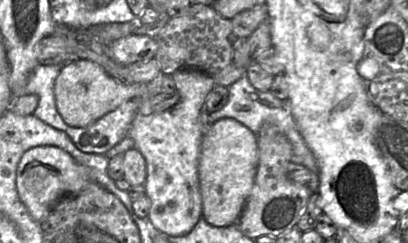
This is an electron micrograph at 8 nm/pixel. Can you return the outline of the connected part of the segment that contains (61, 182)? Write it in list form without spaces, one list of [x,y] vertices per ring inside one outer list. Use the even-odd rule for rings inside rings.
[[[38,146],[26,151],[17,168],[16,185],[21,201],[31,217],[41,223],[64,196],[80,192],[92,182],[88,169],[67,152],[55,146]]]

